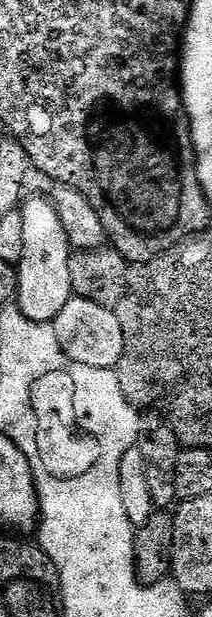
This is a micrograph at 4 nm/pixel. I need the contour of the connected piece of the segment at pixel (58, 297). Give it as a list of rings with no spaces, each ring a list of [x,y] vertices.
[[[32,199],[22,207],[22,257],[18,264],[18,310],[34,323],[51,324],[62,305],[74,298],[70,285],[70,244],[49,200]]]

